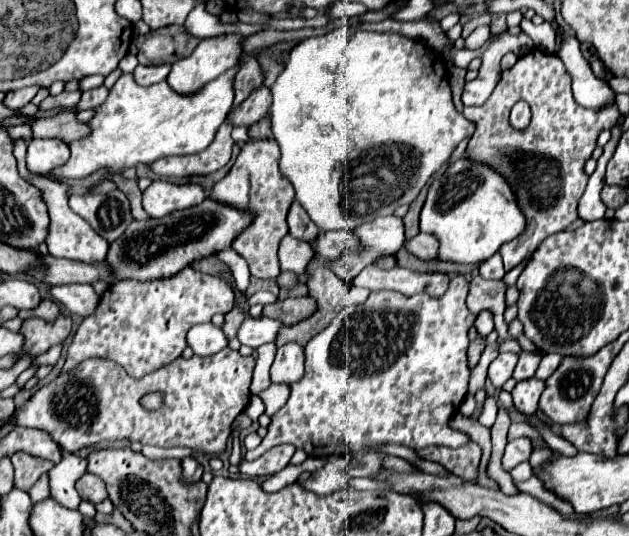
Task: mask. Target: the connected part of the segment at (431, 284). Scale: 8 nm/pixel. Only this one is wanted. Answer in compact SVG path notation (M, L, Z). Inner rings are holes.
M370 265L364 269L364 289L392 289L402 295L428 293L430 297L438 297L448 289L450 277L444 273L416 273L404 267L382 269L378 265Z

